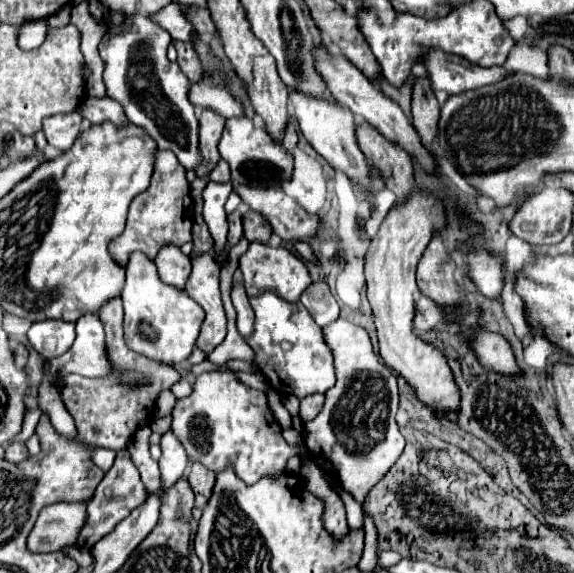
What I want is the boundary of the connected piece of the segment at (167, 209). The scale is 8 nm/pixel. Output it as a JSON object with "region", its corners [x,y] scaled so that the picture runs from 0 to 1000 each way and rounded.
{"region":[[[275,264],[261,326],[251,337],[237,340],[237,347],[230,351],[226,368],[223,368],[223,386],[220,386],[216,407],[192,424],[195,449],[209,462],[223,459],[223,445],[230,438],[247,438],[261,452],[268,452],[272,438],[282,428],[303,424],[314,431],[317,424],[331,421],[334,389],[338,389],[338,361],[334,361],[334,344],[331,344],[331,319],[324,312],[324,295],[314,291],[314,284],[310,284],[307,271],[300,271],[300,264]]]}

